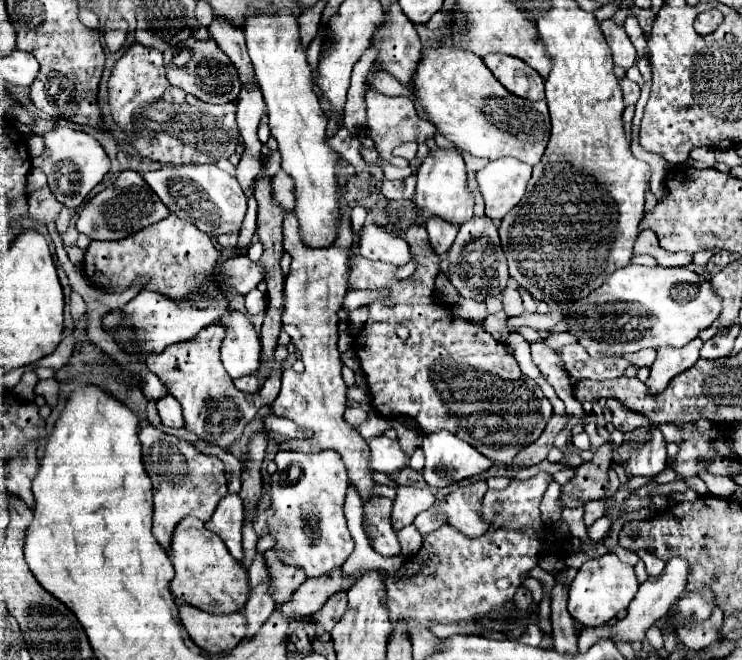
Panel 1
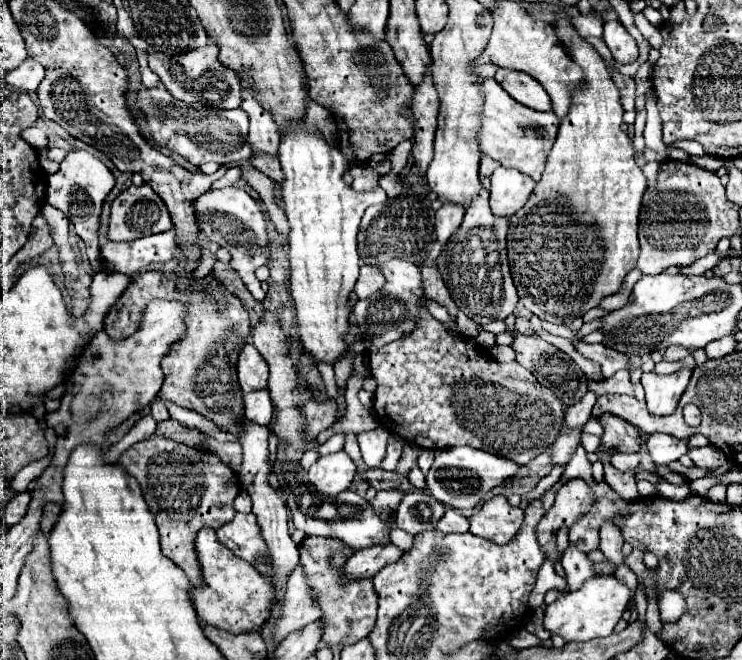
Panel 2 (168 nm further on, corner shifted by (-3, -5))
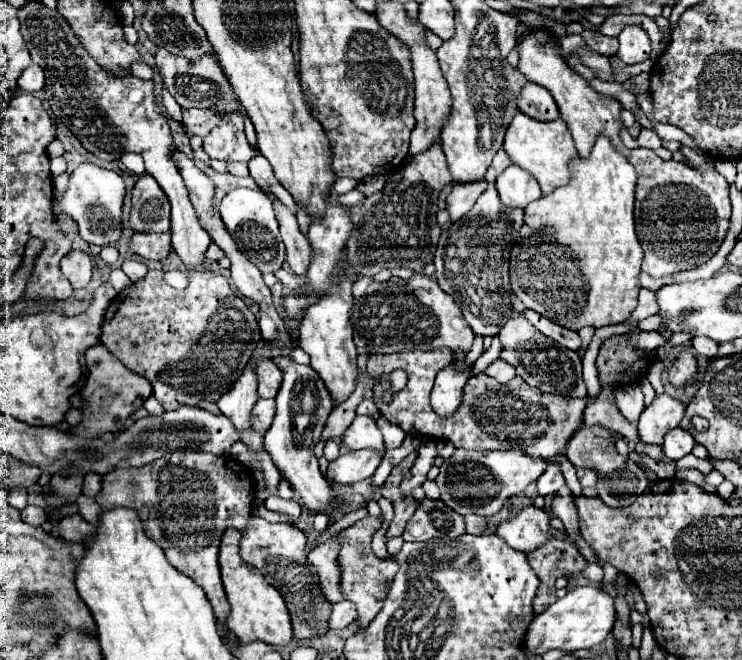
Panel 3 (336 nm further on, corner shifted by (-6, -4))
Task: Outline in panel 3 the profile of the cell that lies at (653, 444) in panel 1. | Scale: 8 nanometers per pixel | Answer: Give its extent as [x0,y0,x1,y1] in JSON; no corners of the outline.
[663,427,695,459]

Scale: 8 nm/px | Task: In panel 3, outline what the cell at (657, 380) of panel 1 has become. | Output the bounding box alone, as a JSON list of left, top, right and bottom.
[637,393,685,447]

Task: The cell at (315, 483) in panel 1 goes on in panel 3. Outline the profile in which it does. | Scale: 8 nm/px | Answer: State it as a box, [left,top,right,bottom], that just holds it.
[325,449,383,483]

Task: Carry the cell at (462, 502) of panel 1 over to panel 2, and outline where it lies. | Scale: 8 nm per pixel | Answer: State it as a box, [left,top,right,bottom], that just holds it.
[468,496,524,544]

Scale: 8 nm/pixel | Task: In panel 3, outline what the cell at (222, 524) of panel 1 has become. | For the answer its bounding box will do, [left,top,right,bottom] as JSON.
[241,515,333,639]

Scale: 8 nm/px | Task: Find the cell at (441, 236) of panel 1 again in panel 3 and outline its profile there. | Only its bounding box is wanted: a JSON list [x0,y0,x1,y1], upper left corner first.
[447,179,487,221]

